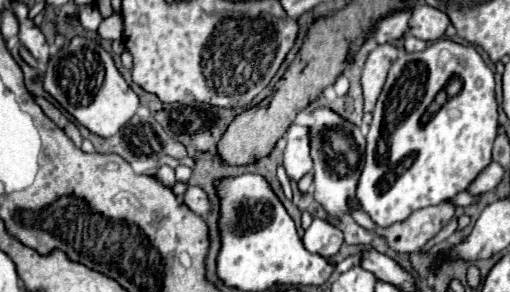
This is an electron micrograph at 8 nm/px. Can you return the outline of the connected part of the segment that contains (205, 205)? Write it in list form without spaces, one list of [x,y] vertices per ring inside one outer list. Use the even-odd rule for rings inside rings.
[[[190,186],[190,190],[184,194],[184,202],[188,204],[188,208],[192,208],[200,216],[212,212],[212,202],[210,202],[208,194],[198,186]]]

